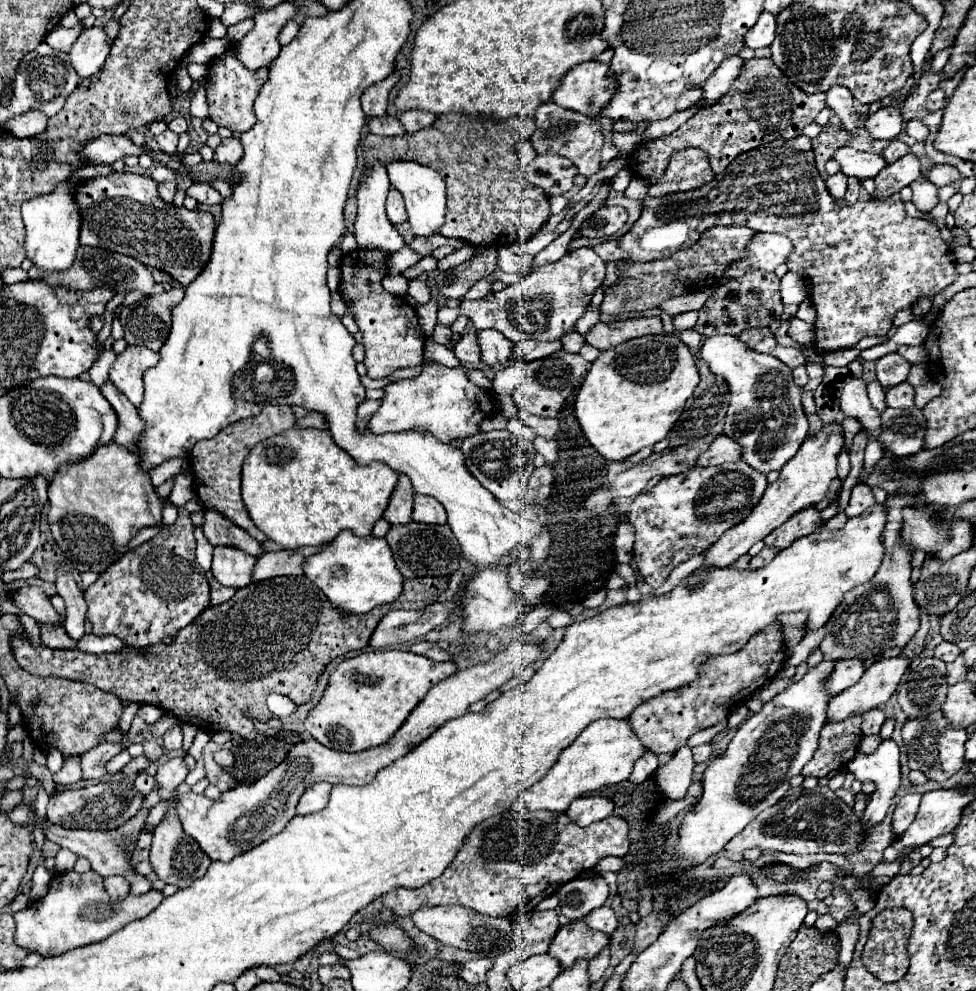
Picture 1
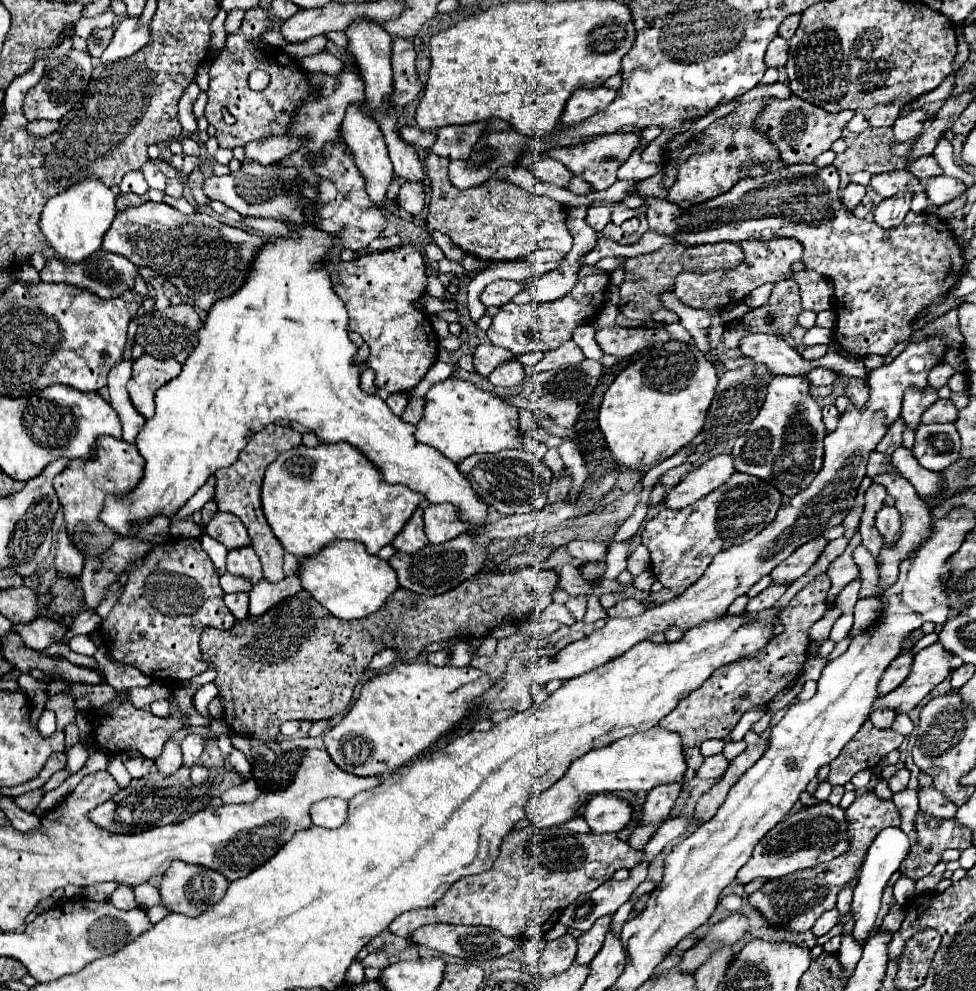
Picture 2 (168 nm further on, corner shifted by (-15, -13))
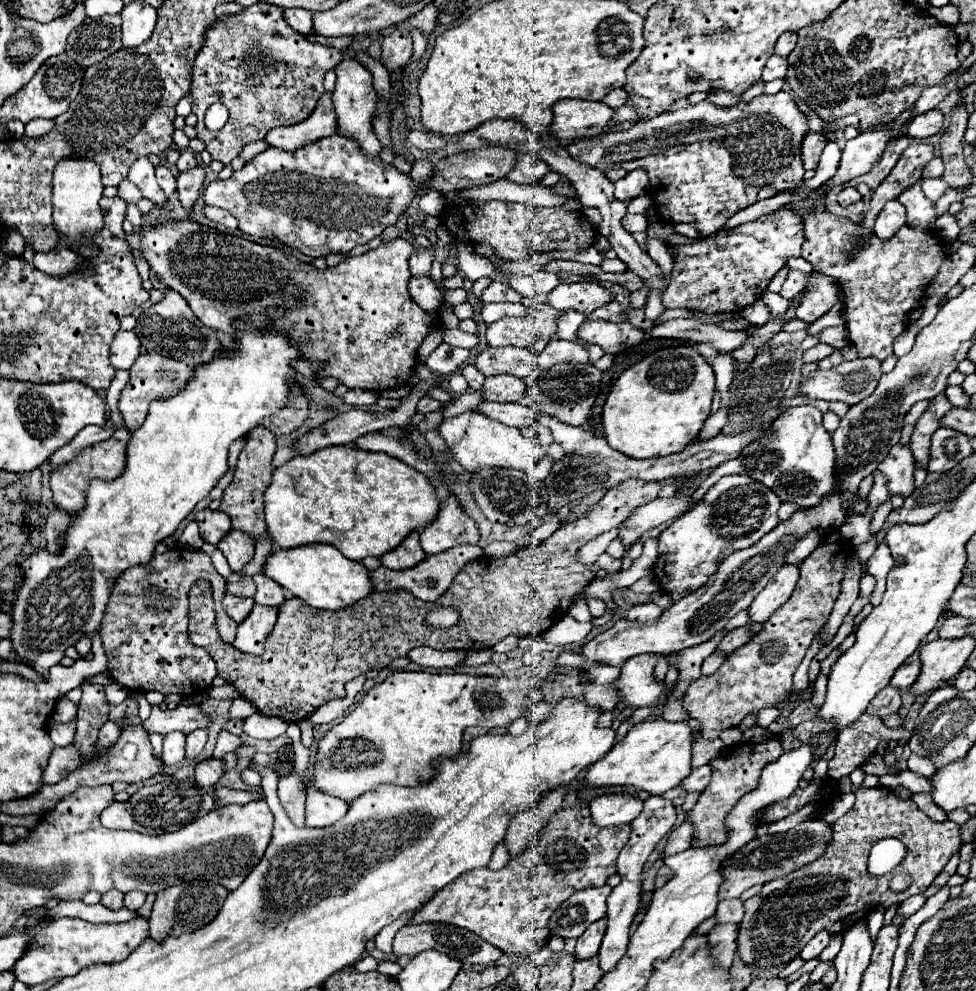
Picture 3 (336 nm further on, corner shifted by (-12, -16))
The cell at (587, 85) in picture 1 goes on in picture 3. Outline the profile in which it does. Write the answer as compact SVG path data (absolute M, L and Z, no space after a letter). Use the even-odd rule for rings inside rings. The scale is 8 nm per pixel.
M558 100L550 134L562 142L574 142L580 138L592 138L604 130L614 114L604 102L588 100Z

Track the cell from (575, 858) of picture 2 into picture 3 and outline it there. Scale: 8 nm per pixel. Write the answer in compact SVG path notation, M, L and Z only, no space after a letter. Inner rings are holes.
M564 806L556 812L546 824L546 828L538 834L538 838L524 850L524 854L512 858L502 870L488 870L488 868L474 868L472 872L466 872L464 876L458 876L452 884L446 884L412 920L412 924L422 922L446 922L454 924L458 928L466 928L474 934L478 934L488 944L500 948L504 954L514 956L528 956L532 958L536 952L540 952L548 938L548 920L552 912L574 892L592 888L592 886L604 886L608 876L616 874L616 858L620 850L626 846L628 836L632 832L630 824L620 824L616 828L596 828L592 824L588 806Z

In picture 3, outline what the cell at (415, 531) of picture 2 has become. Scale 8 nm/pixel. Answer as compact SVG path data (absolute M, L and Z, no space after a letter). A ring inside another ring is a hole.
M414 530L396 550L384 554L380 558L380 562L382 562L384 568L390 568L390 570L406 570L406 568L412 568L412 566L420 564L424 558L426 558L426 554L420 548L418 532Z

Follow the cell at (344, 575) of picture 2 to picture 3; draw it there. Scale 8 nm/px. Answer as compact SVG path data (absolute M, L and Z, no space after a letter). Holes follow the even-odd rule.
M308 544L270 552L262 574L268 574L274 582L290 590L294 596L302 598L308 606L320 610L340 610L352 606L372 590L368 570L360 562L342 556L340 550L332 544Z

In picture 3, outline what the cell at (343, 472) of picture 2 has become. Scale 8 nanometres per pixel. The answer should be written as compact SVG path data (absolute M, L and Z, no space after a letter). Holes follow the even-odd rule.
M330 446L310 456L294 456L284 466L276 468L264 494L264 506L268 532L280 548L326 542L334 544L346 558L362 560L366 556L380 558L382 554L398 548L398 544L410 532L432 524L432 520L438 516L440 500L430 480L402 460L352 446Z

